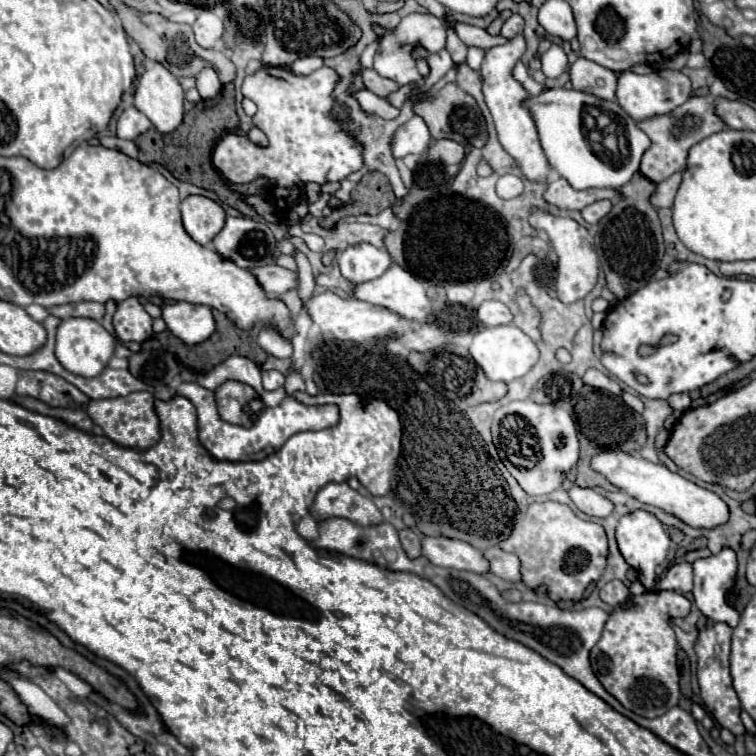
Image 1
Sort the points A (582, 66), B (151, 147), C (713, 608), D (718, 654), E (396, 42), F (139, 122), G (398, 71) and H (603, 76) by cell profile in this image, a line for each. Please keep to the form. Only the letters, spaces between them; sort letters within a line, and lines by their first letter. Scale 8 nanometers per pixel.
A H
B
C
D
E G
F

